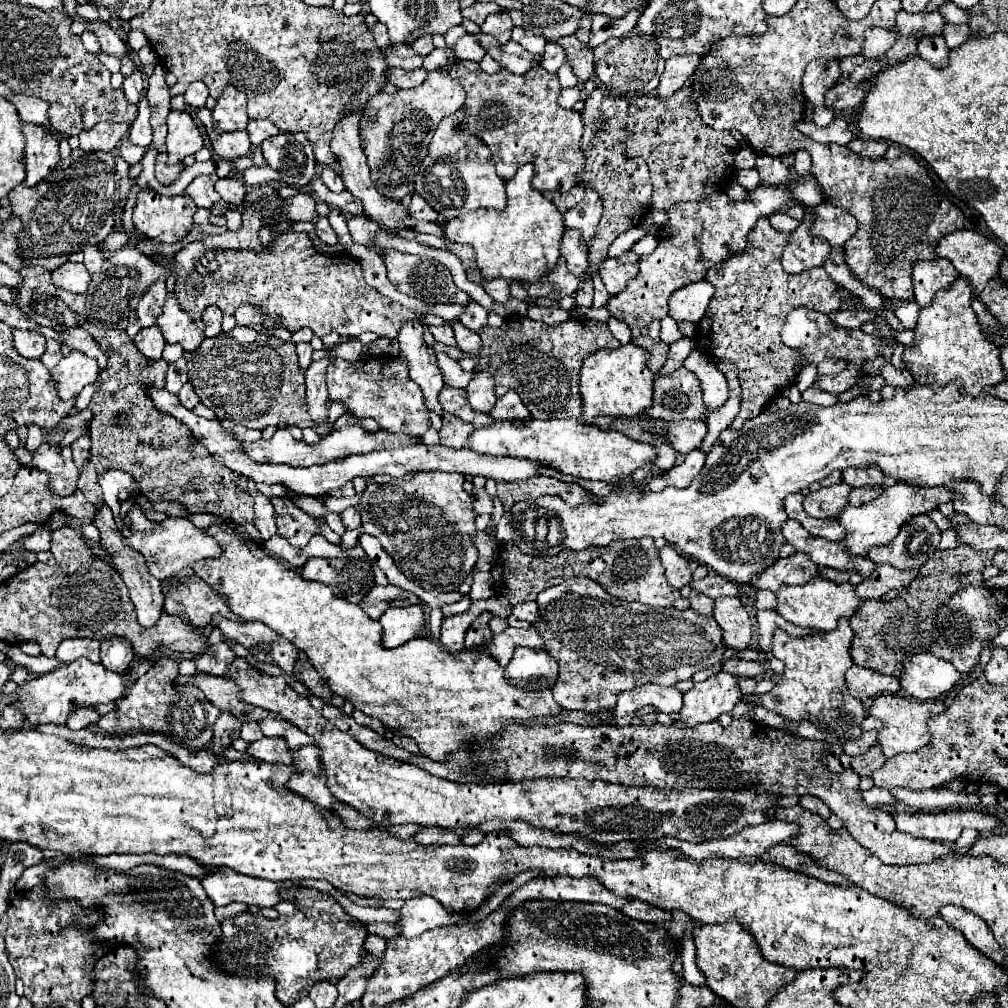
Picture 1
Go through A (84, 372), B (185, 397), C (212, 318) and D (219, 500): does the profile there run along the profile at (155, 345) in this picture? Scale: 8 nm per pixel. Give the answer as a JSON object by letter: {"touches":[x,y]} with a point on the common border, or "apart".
{"A":"apart","B":"apart","C":"apart","D":{"touches":[143,354]}}

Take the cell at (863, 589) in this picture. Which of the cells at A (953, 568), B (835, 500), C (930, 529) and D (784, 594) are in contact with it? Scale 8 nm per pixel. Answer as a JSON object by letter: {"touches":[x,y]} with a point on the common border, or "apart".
{"A":{"touches":[872,597]},"B":"apart","C":{"touches":[895,567]},"D":{"touches":[856,591]}}

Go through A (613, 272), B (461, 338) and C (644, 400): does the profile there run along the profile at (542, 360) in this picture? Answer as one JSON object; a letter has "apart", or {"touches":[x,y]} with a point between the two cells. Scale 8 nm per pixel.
{"A":"apart","B":{"touches":[482,345]},"C":{"touches":[579,373]}}

